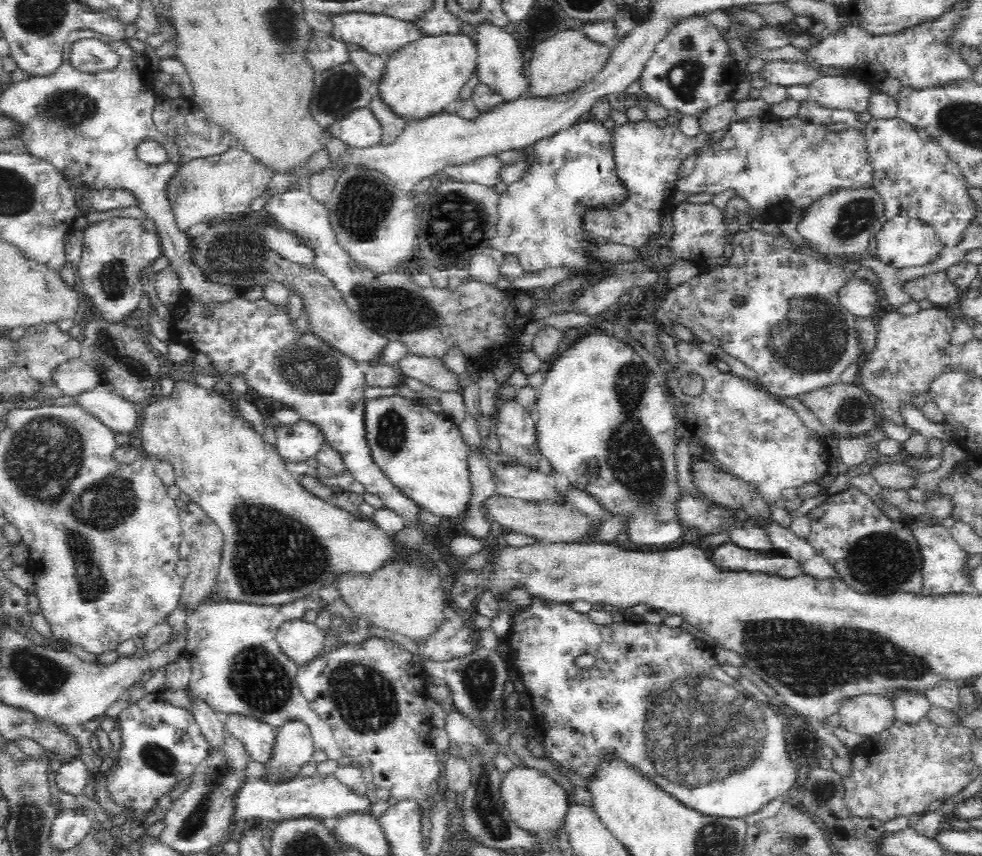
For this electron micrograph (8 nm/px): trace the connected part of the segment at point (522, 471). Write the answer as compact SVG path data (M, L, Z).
M497 462L493 464L492 470L495 492L502 496L516 497L524 500L554 499L556 503L560 500L555 496L554 478L550 474L528 468L524 464L513 465L510 463Z

